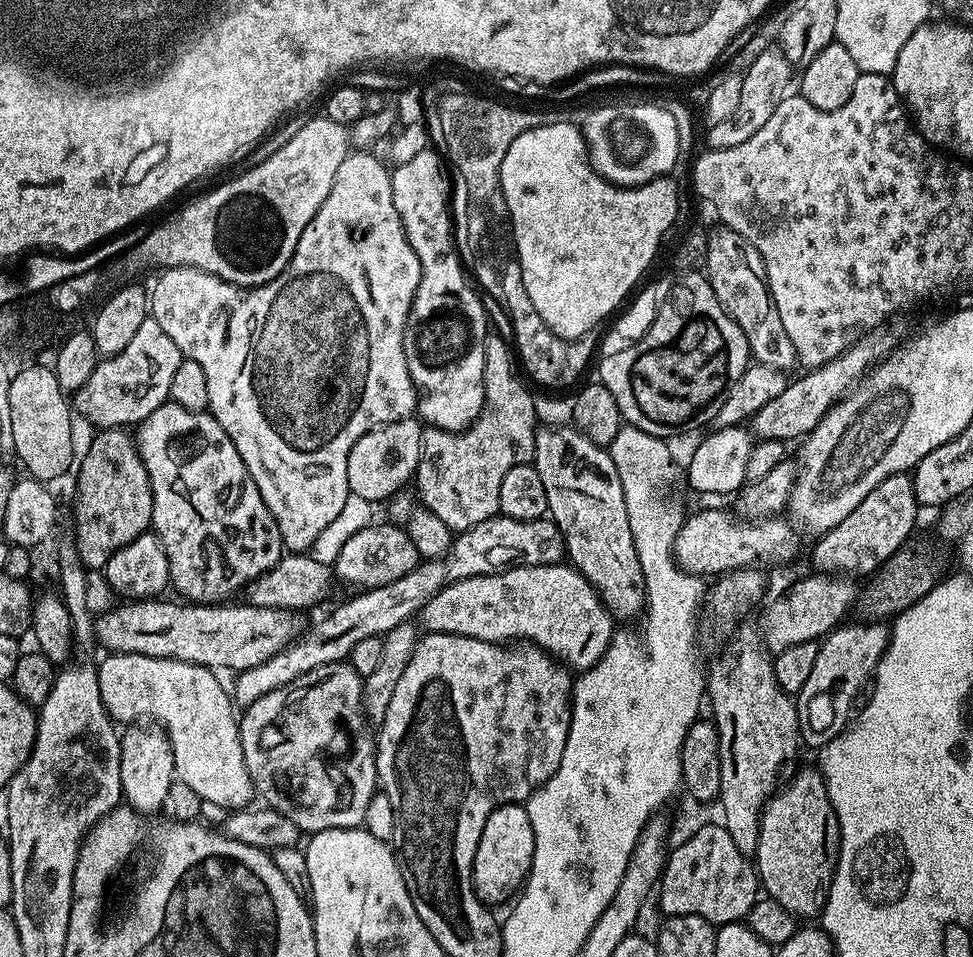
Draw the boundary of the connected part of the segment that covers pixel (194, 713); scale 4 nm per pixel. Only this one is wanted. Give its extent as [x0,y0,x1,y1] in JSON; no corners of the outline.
[96,652,257,810]

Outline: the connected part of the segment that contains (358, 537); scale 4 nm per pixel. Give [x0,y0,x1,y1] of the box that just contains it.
[334,522,421,590]

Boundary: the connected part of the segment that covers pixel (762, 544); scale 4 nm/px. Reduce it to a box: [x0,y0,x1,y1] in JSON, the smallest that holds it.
[672,508,800,578]

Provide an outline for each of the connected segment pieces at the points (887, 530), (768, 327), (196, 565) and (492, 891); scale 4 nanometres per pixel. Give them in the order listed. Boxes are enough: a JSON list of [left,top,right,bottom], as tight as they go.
[[812,475,918,576],[703,227,797,373],[134,402,286,604],[472,803,534,906]]

